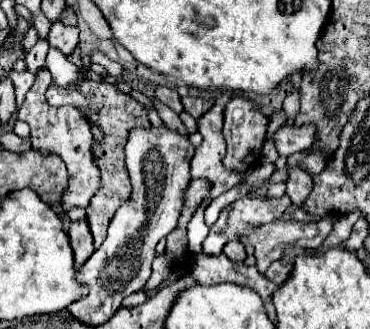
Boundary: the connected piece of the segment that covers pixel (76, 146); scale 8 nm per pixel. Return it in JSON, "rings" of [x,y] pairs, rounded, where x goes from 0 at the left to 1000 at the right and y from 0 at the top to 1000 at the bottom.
{"rings":[[[127,210],[100,222],[89,264],[78,271],[68,313],[46,337],[51,368],[68,368],[84,386],[84,447],[111,459],[116,471],[159,471],[186,520],[186,556],[165,599],[170,647],[186,647],[197,629],[235,629],[262,562],[268,562],[268,514],[251,502],[251,471],[241,465],[246,441],[246,392],[241,374],[208,343],[197,325],[138,325],[122,301],[122,277],[138,258],[138,228]]]}

